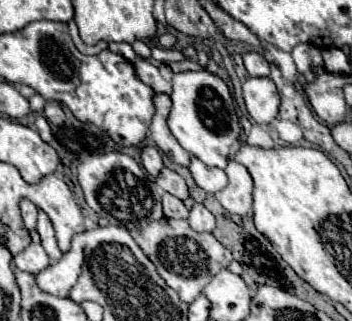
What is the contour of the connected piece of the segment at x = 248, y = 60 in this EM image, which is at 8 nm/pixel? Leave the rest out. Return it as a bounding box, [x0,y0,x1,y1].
[244,52,270,76]

